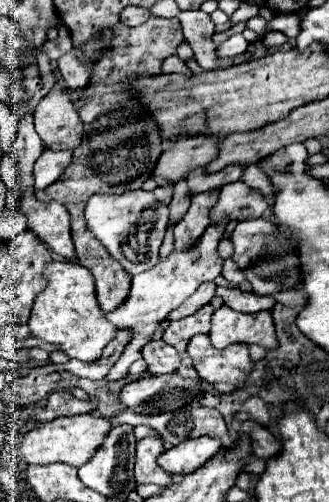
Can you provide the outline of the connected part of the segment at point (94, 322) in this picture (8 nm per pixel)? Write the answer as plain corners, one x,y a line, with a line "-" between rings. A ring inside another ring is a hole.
53,261
45,267
45,277
47,277
47,287
43,293
37,295
29,319
29,329
33,337
61,345
61,351
65,351
71,359
87,363
97,361
107,343
115,337
117,327
105,319
97,303
95,279
91,271
85,269
83,265

